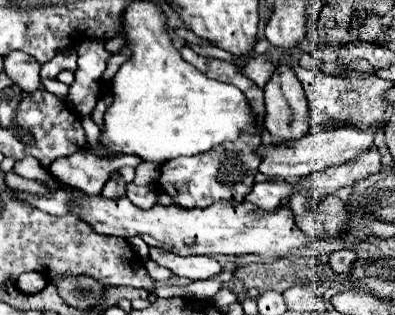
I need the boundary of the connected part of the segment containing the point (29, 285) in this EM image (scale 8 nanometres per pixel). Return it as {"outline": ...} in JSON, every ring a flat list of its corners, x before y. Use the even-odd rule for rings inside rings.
{"outline":[[24,273,24,275,20,275,20,279,16,279,16,287,28,295,38,293,46,287,46,277,40,273]]}

